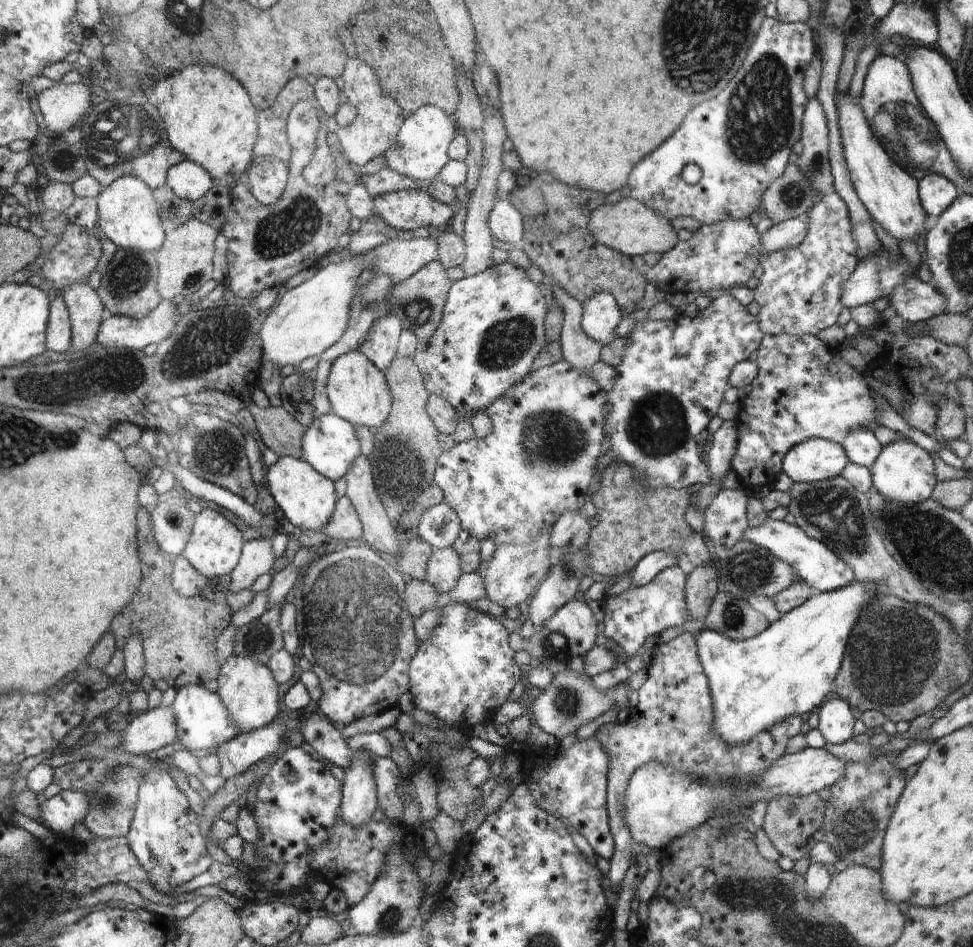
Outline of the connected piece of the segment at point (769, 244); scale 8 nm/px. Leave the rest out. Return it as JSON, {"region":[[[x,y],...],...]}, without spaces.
{"region":[[[807,216],[787,219],[773,225],[762,236],[765,253],[799,247],[807,239],[808,228]]]}

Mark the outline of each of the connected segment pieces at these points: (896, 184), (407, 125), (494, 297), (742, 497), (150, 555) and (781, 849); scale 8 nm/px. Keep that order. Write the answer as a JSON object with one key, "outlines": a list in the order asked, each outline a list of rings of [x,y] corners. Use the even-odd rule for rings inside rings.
{"outlines":[[[[842,94],[836,98],[836,108],[847,168],[858,199],[873,222],[879,224],[892,238],[899,242],[915,241],[926,232],[925,222],[928,216],[919,198],[919,182],[901,170],[886,154],[880,142],[872,136],[863,106],[858,100],[852,100],[852,96]]],[[[434,105],[420,107],[418,111],[406,116],[403,128],[400,128],[396,144],[388,148],[384,154],[388,169],[397,170],[409,178],[421,180],[426,183],[438,179],[440,170],[444,167],[448,158],[450,142],[458,133],[459,128],[449,118],[449,114]]],[[[505,261],[503,264],[493,264],[490,269],[475,276],[452,282],[443,313],[444,324],[440,324],[436,338],[432,336],[428,344],[416,343],[416,354],[412,357],[423,372],[428,392],[451,402],[462,420],[471,420],[475,413],[484,411],[534,370],[535,360],[545,346],[544,316],[547,315],[544,296],[540,294],[538,286],[528,280],[526,270]]],[[[740,489],[719,490],[704,510],[703,534],[708,536],[718,559],[742,540],[747,521],[748,497]]],[[[140,508],[140,556],[143,558],[144,580],[128,616],[116,620],[120,644],[128,644],[133,634],[143,638],[146,672],[154,681],[166,680],[177,692],[194,685],[208,684],[220,678],[223,663],[218,656],[218,641],[224,630],[233,624],[234,612],[225,598],[209,600],[202,596],[185,597],[174,584],[176,554],[164,552],[156,540],[155,521],[147,508]]],[[[817,793],[802,796],[784,795],[768,801],[763,830],[781,856],[788,856],[796,862],[808,856],[809,848],[816,841],[815,832],[820,832],[826,818],[827,804],[824,796]]]]}

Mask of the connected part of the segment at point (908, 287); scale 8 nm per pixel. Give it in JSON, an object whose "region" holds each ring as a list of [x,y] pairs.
{"region":[[[910,276],[892,296],[890,305],[903,322],[922,323],[945,313],[946,300],[932,284]]]}

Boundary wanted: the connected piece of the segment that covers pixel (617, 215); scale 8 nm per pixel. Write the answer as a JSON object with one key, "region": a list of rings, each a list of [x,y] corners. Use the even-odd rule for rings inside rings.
{"region":[[[624,198],[617,204],[605,203],[591,216],[590,230],[599,244],[607,245],[627,256],[643,256],[646,253],[666,253],[676,245],[677,232],[664,216],[659,215],[642,201]]]}

